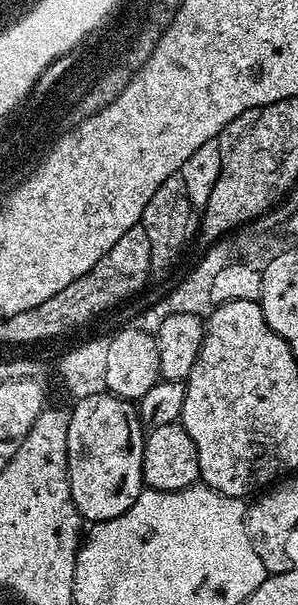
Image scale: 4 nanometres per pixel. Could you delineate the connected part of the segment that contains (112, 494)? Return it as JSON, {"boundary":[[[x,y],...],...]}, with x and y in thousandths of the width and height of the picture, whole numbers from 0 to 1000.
{"boundary":[[[352,645],[279,653],[262,663],[268,663],[265,668],[228,681],[235,696],[228,698],[221,777],[235,795],[235,815],[279,861],[372,860],[426,846],[483,812],[477,797],[477,752],[490,736],[483,702],[466,688],[466,676],[440,663],[406,661],[399,655],[372,655]]]}

